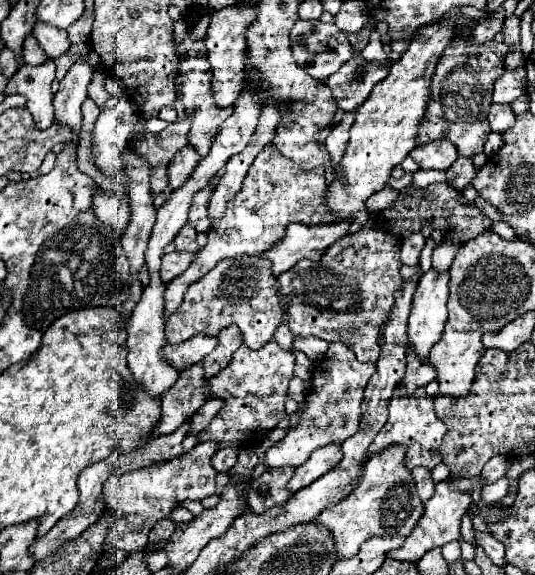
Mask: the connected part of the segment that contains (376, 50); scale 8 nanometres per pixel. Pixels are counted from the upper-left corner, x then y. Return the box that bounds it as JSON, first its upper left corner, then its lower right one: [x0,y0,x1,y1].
[362,28,392,64]

